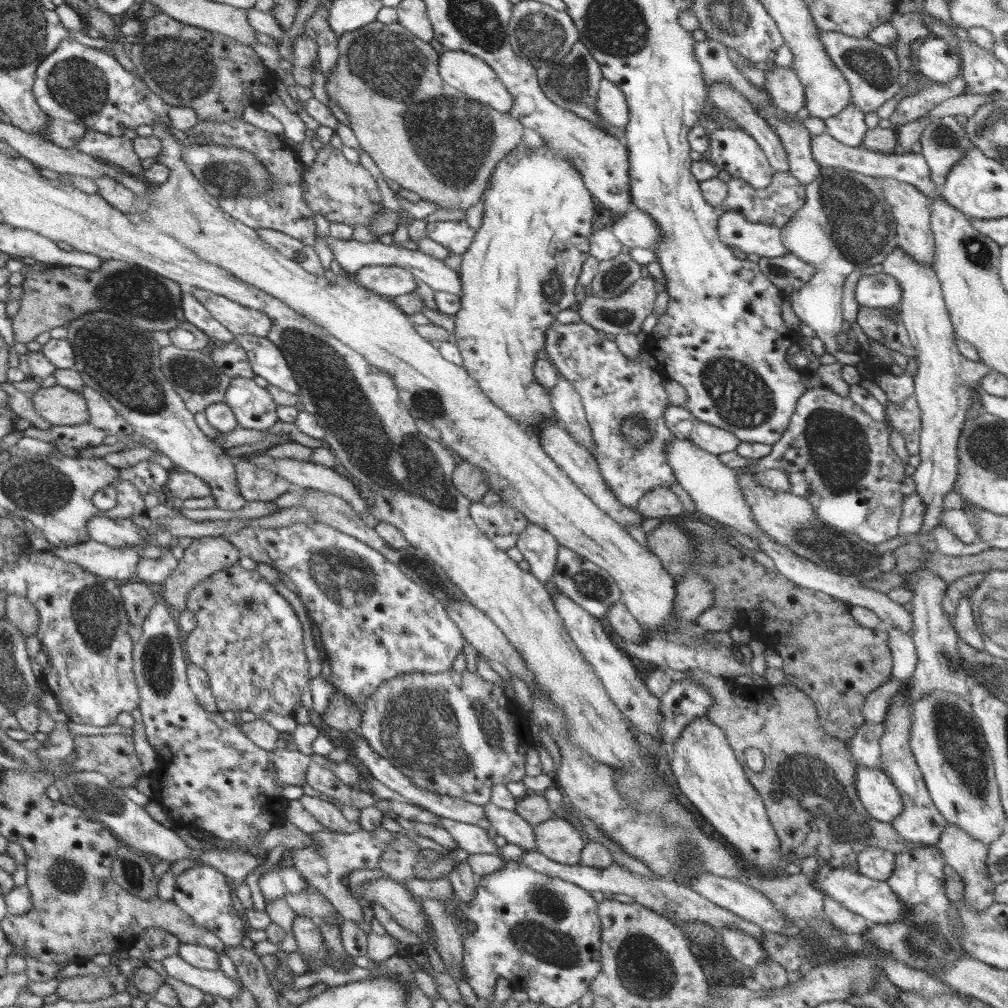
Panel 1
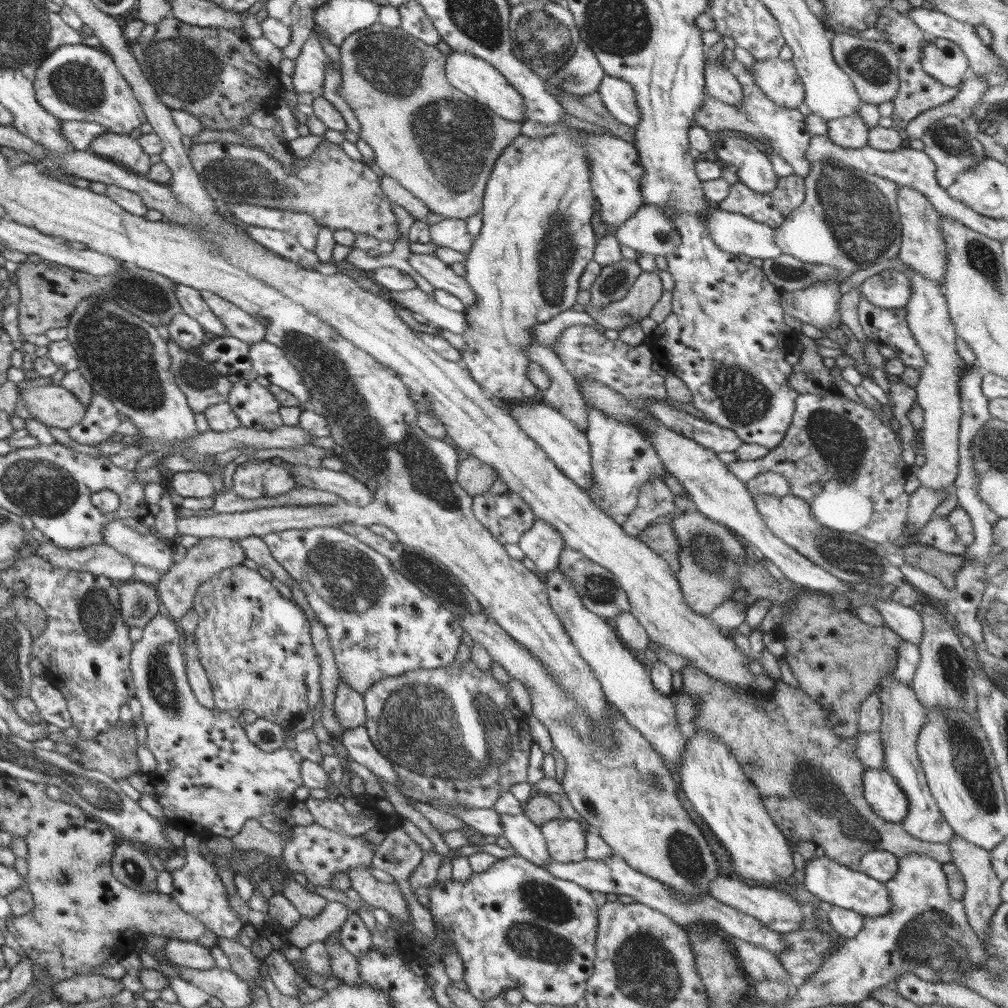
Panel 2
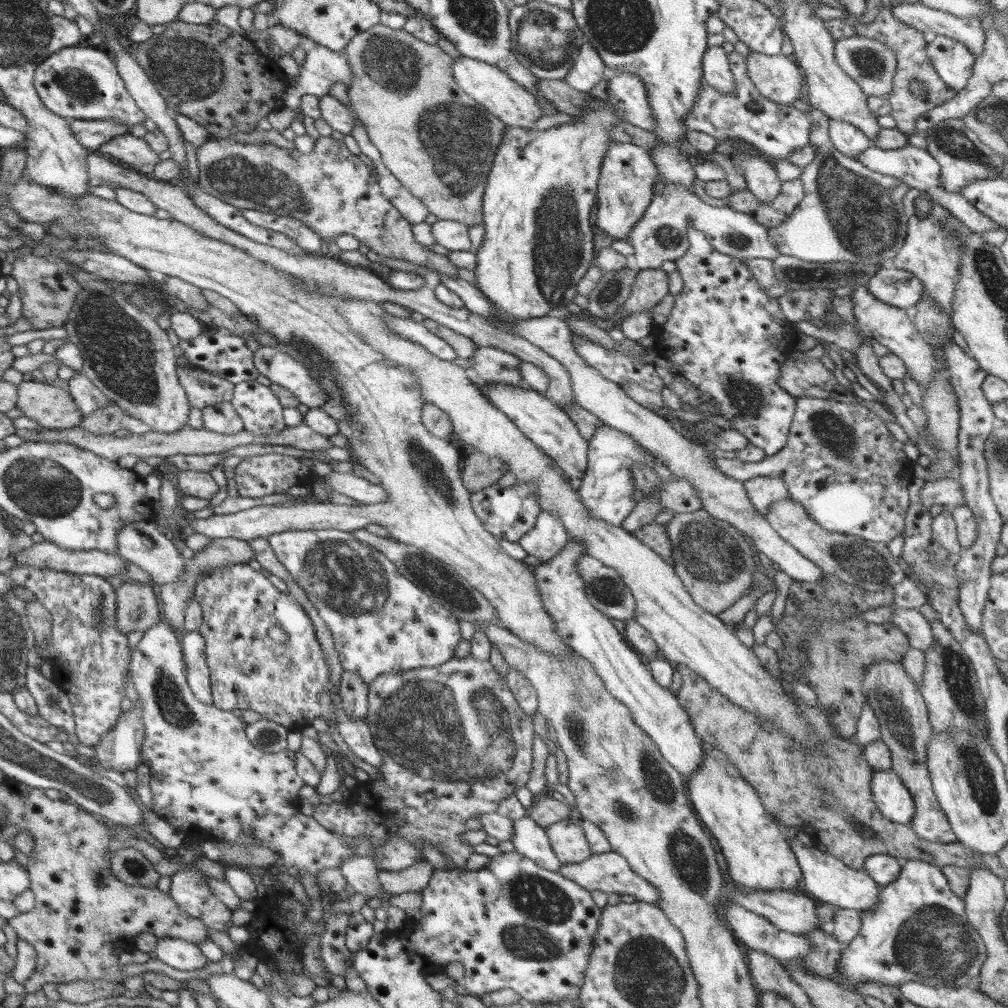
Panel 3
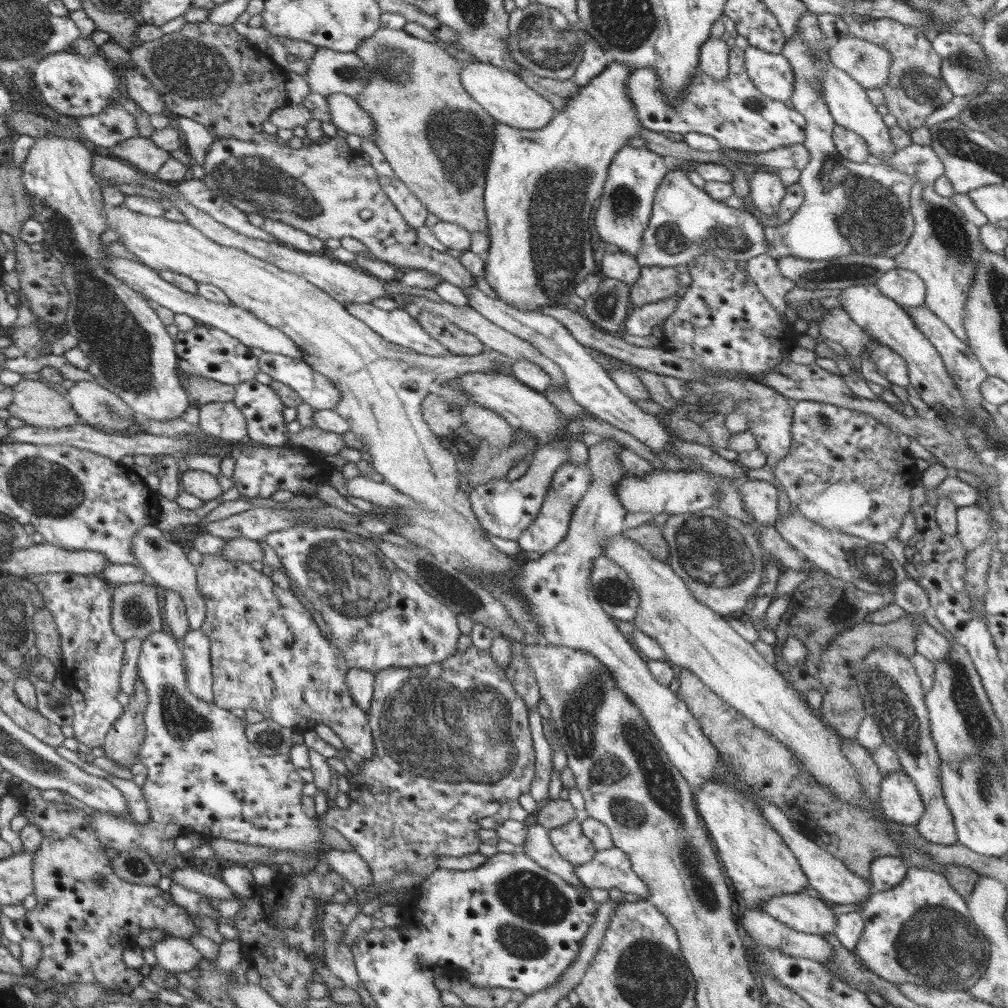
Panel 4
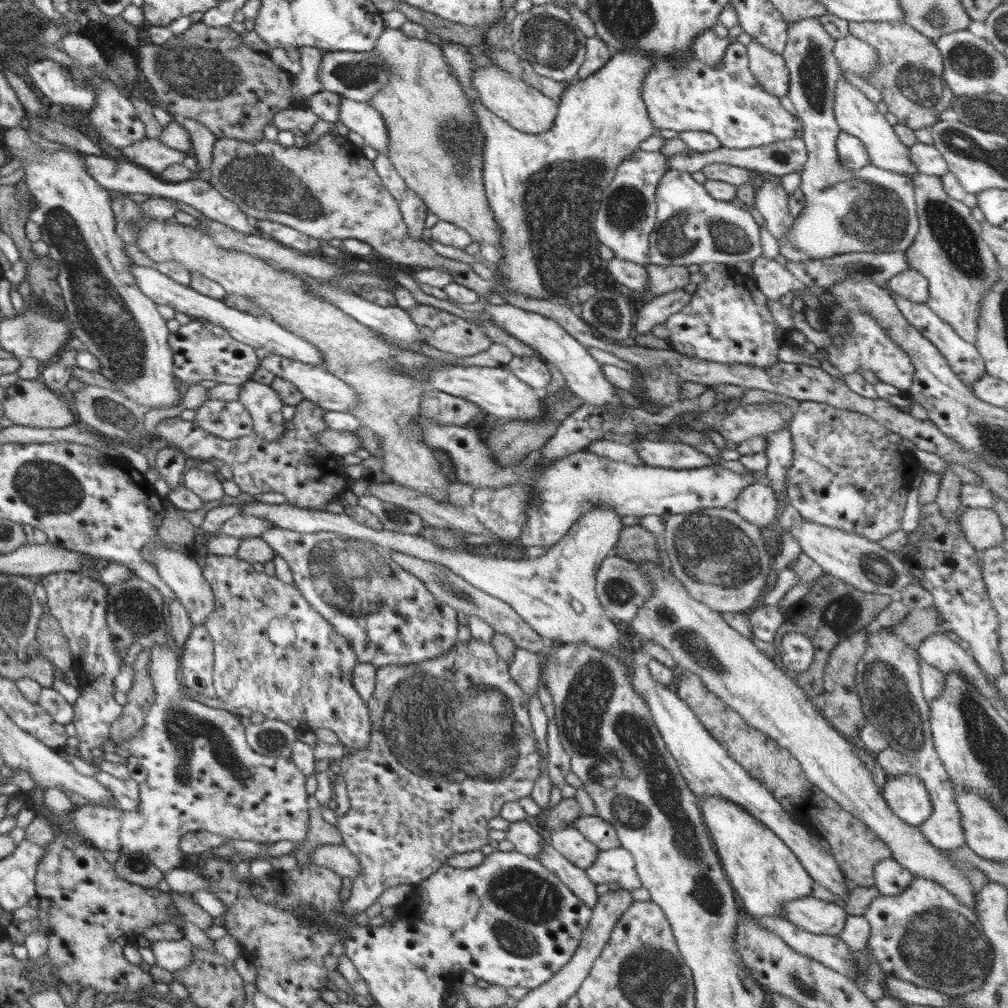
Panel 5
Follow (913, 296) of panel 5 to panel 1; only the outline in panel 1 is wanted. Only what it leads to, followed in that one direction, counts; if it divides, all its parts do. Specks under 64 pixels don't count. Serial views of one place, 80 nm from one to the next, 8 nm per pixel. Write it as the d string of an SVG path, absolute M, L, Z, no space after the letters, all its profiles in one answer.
M880 272L873 276L862 276L856 283L854 296L860 306L888 309L900 306L900 286L894 278Z

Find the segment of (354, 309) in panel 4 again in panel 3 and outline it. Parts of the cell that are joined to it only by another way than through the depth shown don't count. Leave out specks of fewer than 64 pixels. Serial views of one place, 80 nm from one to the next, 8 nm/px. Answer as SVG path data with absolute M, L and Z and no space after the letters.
M391 316L391 320L390 331L394 331L398 337L422 345L422 347L428 349L428 352L435 354L442 360L453 361L458 357L456 351L445 341L442 341L442 338L438 338L438 336L429 332L421 322L416 322L412 317Z

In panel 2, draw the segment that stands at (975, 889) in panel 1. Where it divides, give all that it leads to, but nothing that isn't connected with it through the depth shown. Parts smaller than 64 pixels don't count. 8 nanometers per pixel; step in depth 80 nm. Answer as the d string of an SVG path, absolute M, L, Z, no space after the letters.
M957 834L951 838L950 842L947 842L947 845L951 850L953 858L953 862L950 863L956 865L956 868L964 878L965 892L961 904L964 907L967 921L979 939L985 938L989 934L991 918L1000 906L1000 903L1002 903L1000 898L1000 885L1002 885L1002 882L996 877L991 865L991 853L960 838Z

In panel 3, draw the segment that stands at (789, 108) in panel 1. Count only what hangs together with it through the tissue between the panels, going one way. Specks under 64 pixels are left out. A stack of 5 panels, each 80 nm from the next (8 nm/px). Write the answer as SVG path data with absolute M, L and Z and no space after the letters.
M750 51L745 62L748 77L762 96L787 105L801 97L803 74L793 58Z

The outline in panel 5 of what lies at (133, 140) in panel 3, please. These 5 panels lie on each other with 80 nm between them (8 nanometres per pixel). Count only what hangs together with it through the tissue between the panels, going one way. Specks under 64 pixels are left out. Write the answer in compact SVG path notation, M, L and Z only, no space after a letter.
M149 137L143 138L138 142L134 142L128 145L126 148L120 148L123 152L126 160L131 163L137 164L146 170L149 170L151 173L155 173L156 175L160 175L160 173L168 168L171 164L180 164L185 158L185 154L191 155L190 153L180 152L175 148L166 146L160 139L152 139Z

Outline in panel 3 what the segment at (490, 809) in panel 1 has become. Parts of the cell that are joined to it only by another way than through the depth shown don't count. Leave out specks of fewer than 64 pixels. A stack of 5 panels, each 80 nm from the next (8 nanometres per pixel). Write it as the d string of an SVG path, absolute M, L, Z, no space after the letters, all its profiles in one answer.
M528 816L512 821L513 838L511 841L515 851L530 860L540 868L558 873L563 862L558 860L552 850L547 832L535 824Z

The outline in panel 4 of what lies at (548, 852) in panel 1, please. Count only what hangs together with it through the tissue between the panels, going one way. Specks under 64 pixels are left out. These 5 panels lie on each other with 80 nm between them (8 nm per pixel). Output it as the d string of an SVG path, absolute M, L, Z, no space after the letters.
M578 817L560 827L549 830L552 846L572 866L580 866L592 860L597 851L592 841L581 830L581 818Z

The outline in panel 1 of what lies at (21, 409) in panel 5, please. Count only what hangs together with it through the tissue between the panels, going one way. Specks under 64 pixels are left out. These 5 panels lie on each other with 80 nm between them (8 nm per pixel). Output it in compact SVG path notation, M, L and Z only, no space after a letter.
M58 384L38 388L29 394L29 399L34 403L34 411L54 426L82 424L90 418L84 396Z

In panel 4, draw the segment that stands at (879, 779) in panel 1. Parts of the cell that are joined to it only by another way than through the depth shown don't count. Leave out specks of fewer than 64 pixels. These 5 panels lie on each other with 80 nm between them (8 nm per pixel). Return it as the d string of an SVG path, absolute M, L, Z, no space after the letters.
M899 771L880 774L878 806L894 824L914 826L924 815L924 804L912 780Z

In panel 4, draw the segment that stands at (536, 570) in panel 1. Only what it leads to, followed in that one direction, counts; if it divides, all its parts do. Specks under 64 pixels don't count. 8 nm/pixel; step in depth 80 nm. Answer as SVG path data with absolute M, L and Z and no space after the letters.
M588 461L577 465L564 462L555 470L537 517L521 532L521 538L517 541L523 553L530 551L543 555L545 552L554 550L564 540L573 512L592 481Z

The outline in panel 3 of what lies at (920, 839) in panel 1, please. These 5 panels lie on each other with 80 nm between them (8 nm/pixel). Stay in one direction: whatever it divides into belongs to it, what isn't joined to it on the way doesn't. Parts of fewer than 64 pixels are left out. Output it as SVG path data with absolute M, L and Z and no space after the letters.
M881 660L867 668L863 678L865 702L872 708L879 722L881 742L890 750L891 770L900 776L904 786L914 799L916 815L912 817L909 827L921 838L930 842L950 844L957 841L948 820L938 804L932 790L930 776L926 768L926 746L933 734L929 721L927 704L917 684L904 670L901 661Z

